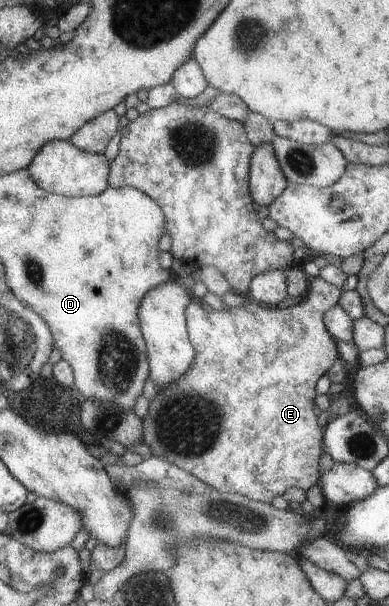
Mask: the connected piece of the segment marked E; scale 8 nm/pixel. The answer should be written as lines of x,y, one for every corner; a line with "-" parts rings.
318,276
309,278
309,280
307,295
298,303
265,306
256,302
245,301
237,307
205,311
205,309
201,309
201,305
197,304
197,299
195,301
193,298
191,303
185,306
184,316
187,335
195,352
195,357
193,357
193,363
189,365
189,369
175,383
169,383
165,387
156,387
155,397
149,401
147,414
141,419
141,443
147,445
152,456
169,461
171,465
190,473
193,477
217,491
239,494
258,502
269,503
273,497
282,495
283,491
289,489
289,487
297,487
301,491
306,491
309,487
318,483
322,454
321,437
324,431
323,427
319,427
319,423
317,423
317,415
313,413
316,381
321,375
325,374
327,369
335,363
335,359
342,353
341,346
325,329
322,317
327,309
331,309
337,303
342,290
329,285
327,281
323,281

